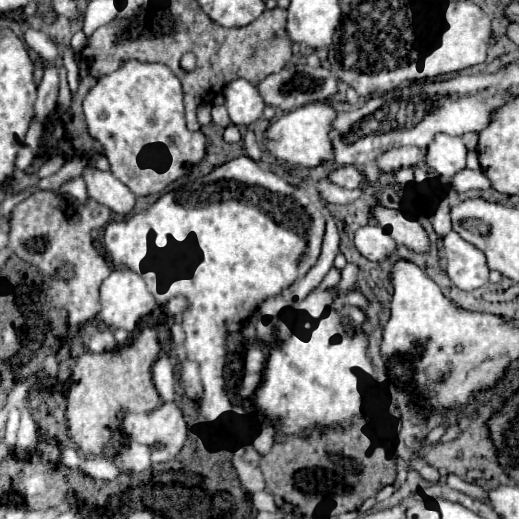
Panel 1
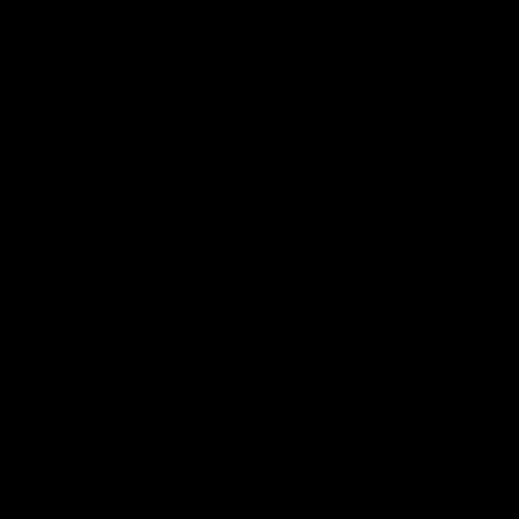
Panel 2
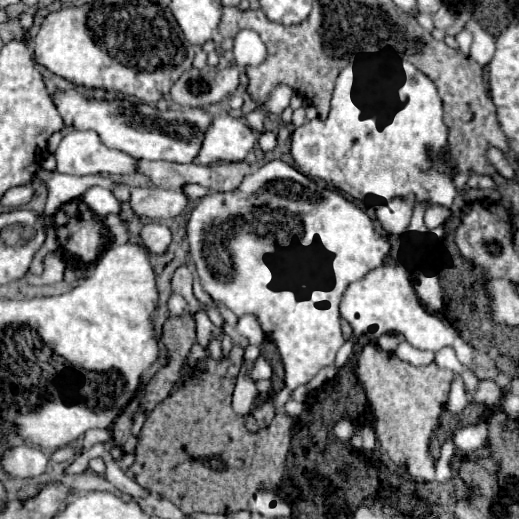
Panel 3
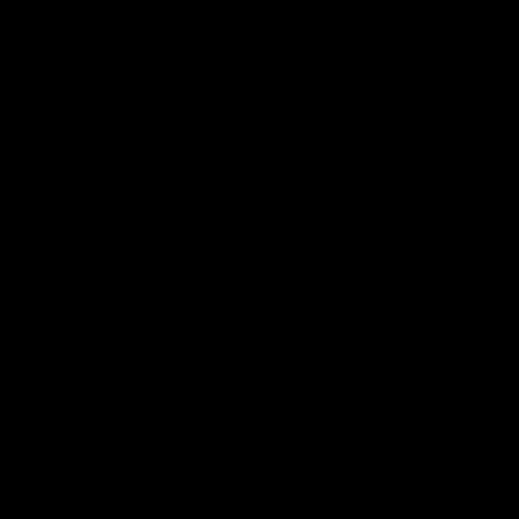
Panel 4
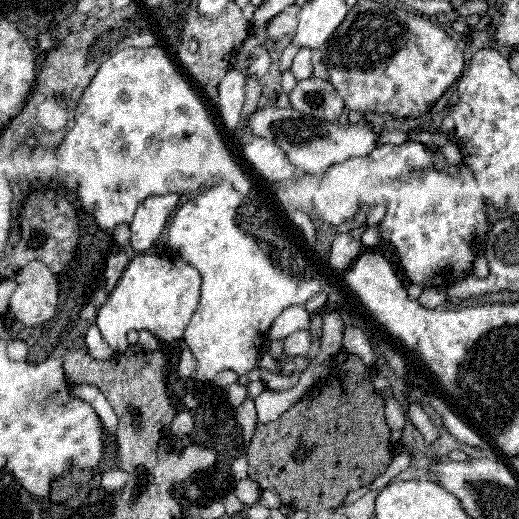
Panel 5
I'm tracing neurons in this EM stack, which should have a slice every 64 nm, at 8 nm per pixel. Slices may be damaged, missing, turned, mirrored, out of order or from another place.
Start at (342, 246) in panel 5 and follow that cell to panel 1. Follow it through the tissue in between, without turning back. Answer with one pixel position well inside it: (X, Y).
(372, 242)

